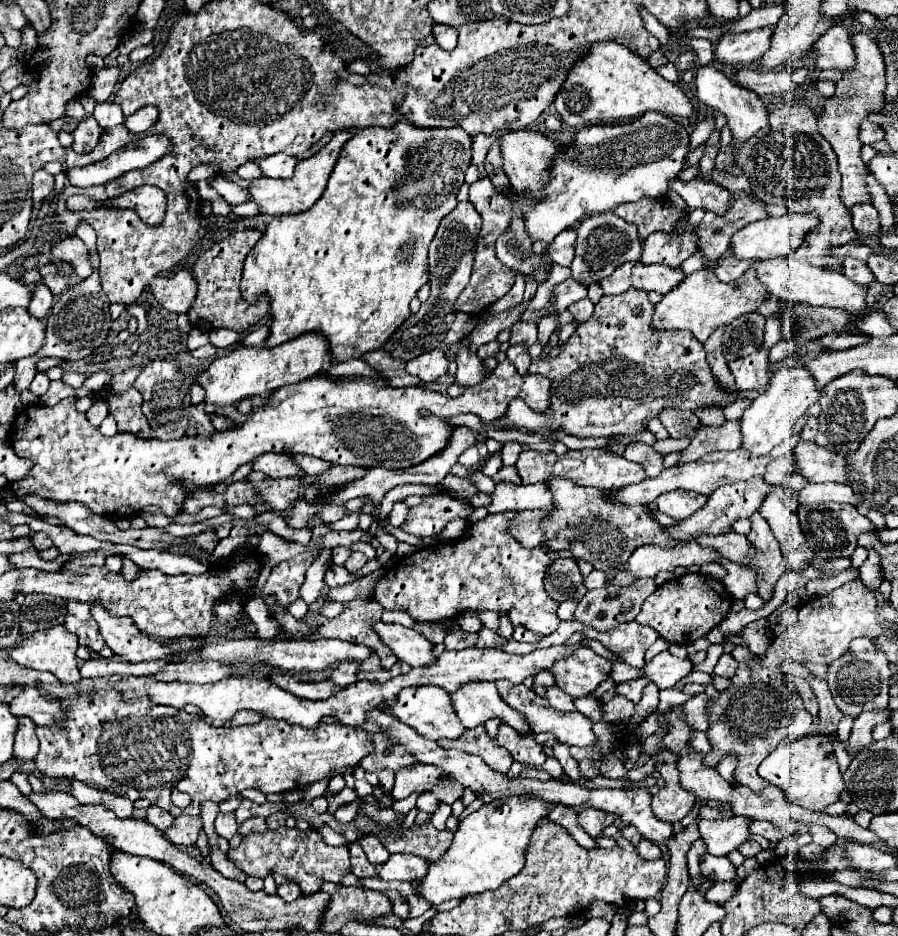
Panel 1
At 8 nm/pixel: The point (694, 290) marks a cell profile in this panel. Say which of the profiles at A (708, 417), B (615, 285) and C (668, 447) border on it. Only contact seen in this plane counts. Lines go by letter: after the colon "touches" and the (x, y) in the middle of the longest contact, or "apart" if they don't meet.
A: apart
B: apart
C: apart

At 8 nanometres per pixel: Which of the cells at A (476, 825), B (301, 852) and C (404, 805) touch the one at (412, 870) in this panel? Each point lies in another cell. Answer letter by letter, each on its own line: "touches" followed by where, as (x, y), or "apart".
A: touches (426, 870)
B: apart
C: apart

